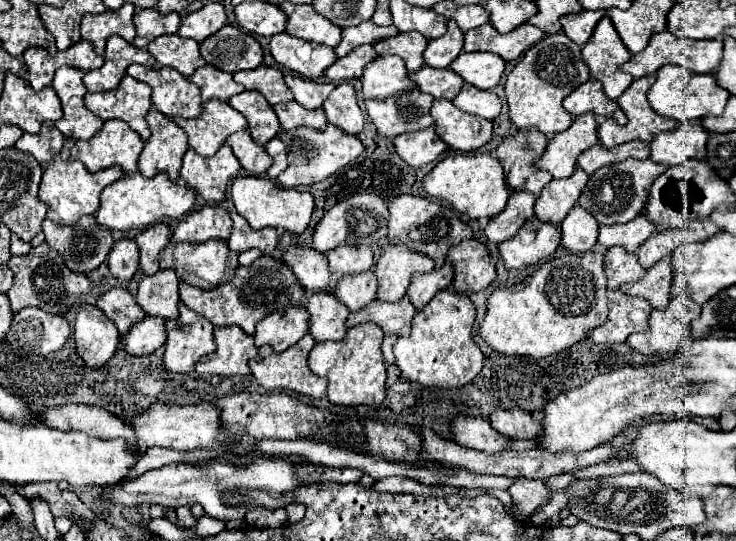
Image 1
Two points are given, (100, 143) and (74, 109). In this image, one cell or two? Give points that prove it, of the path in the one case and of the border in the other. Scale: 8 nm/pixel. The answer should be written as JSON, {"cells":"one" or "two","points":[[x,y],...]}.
{"cells":"two","points":[[65,138],[74,138],[77,140],[88,140],[89,138],[93,138],[93,136],[95,136],[97,132],[101,131],[104,121]]}

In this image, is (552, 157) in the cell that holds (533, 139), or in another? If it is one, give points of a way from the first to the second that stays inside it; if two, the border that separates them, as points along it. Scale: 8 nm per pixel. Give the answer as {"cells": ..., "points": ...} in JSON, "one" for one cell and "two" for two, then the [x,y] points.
{"cells":"two","points":[[549,138],[549,143],[543,155],[539,156],[539,159],[534,163],[534,167],[542,171],[551,172],[554,179]]}

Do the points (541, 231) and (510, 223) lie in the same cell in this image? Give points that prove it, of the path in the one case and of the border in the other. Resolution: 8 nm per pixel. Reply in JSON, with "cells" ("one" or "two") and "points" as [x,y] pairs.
{"cells":"two","points":[[496,247],[501,242],[512,240],[521,229],[521,226],[524,226],[529,220],[536,217]]}

